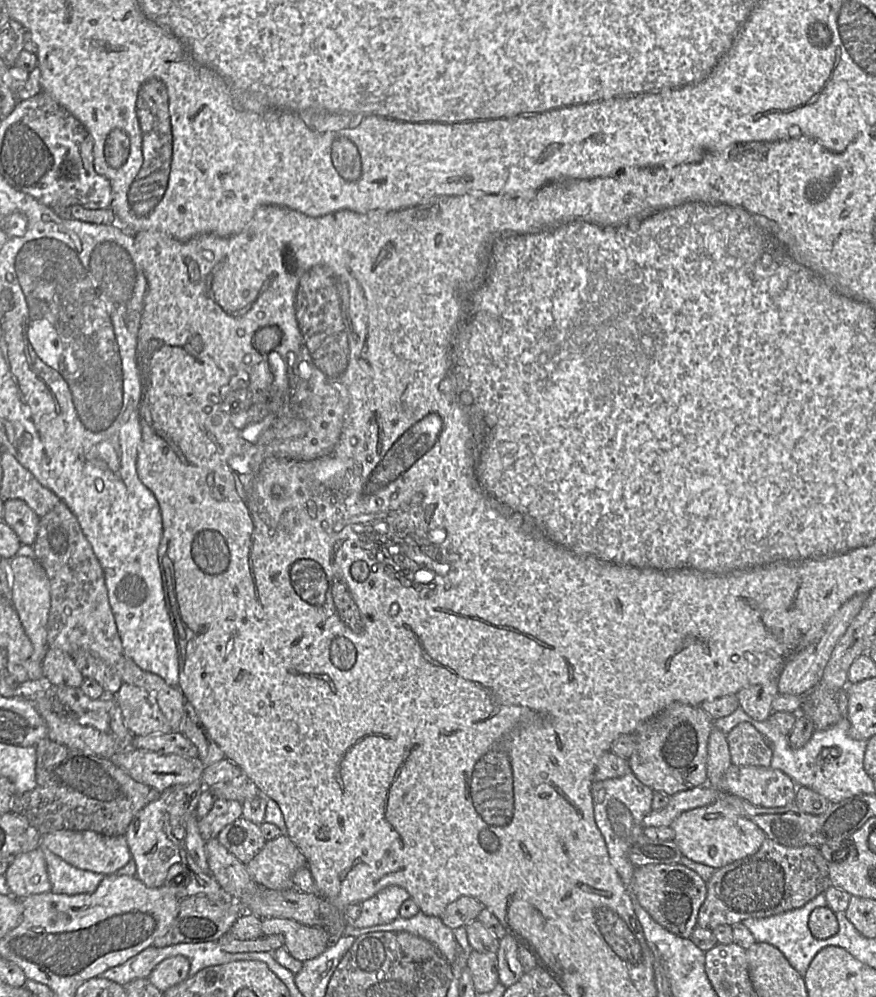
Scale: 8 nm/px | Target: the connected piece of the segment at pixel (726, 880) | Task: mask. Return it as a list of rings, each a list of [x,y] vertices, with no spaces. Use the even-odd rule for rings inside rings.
[[[766,837],[755,854],[715,870],[707,882],[707,896],[699,910],[697,926],[713,931],[720,925],[732,926],[746,919],[766,918],[801,908],[830,886],[828,863],[818,847],[786,847]]]

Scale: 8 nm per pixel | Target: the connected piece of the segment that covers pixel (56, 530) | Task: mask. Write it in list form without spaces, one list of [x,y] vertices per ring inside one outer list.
[[[60,502],[46,515],[40,518],[38,534],[33,544],[34,557],[44,568],[50,584],[50,610],[47,623],[47,645],[68,654],[76,651],[88,651],[112,667],[120,676],[123,683],[143,688],[152,693],[172,731],[180,731],[185,698],[176,686],[168,685],[161,677],[139,668],[124,652],[114,615],[112,613],[103,569],[95,556],[93,549],[83,534],[76,516],[68,506]]]

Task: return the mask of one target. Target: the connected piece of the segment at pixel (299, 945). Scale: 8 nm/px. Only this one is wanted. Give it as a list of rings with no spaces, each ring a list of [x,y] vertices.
[[[263,918],[263,934],[282,934],[284,947],[297,960],[302,962],[322,954],[328,947],[328,936],[322,927],[307,926],[288,918]]]

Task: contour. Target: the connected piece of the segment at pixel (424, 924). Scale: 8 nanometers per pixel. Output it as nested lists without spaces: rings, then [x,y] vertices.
[[[417,913],[411,918],[404,918],[400,915],[386,924],[377,925],[375,931],[406,931],[420,936],[438,949],[449,963],[452,963],[459,953],[459,943],[456,941],[453,930],[447,927],[441,917]]]

